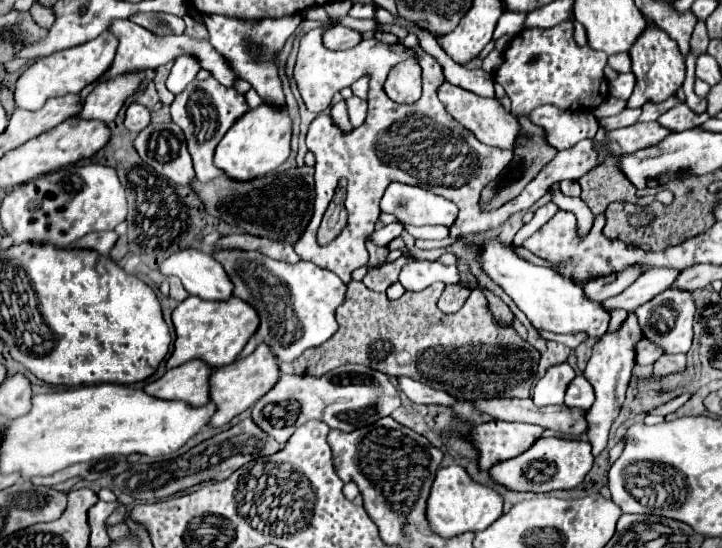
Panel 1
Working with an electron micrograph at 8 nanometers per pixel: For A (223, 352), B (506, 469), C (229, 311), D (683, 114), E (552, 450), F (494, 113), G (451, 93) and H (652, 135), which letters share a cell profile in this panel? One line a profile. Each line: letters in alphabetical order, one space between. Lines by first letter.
A C
B E
D
F G
H

